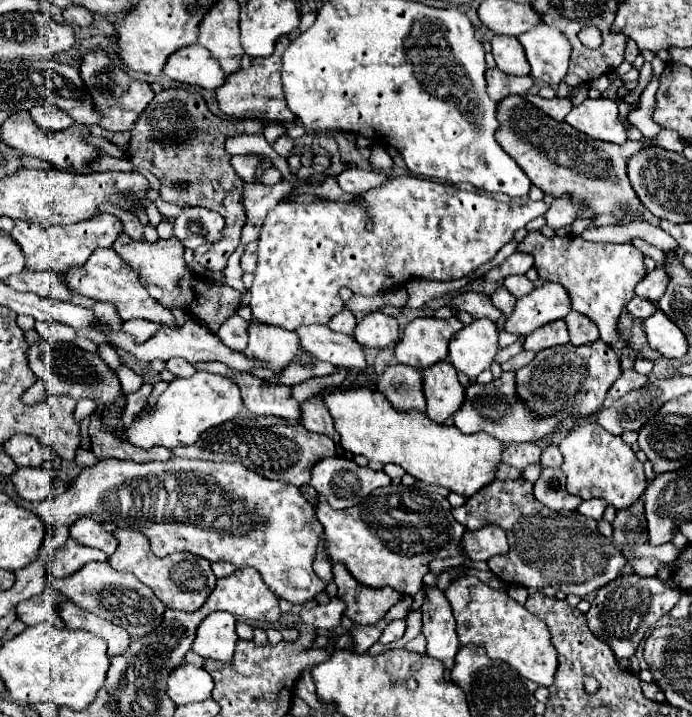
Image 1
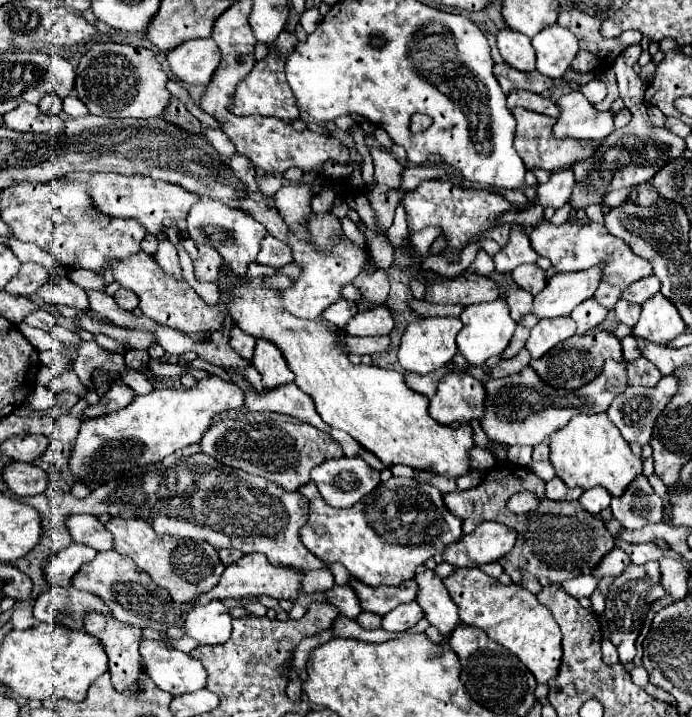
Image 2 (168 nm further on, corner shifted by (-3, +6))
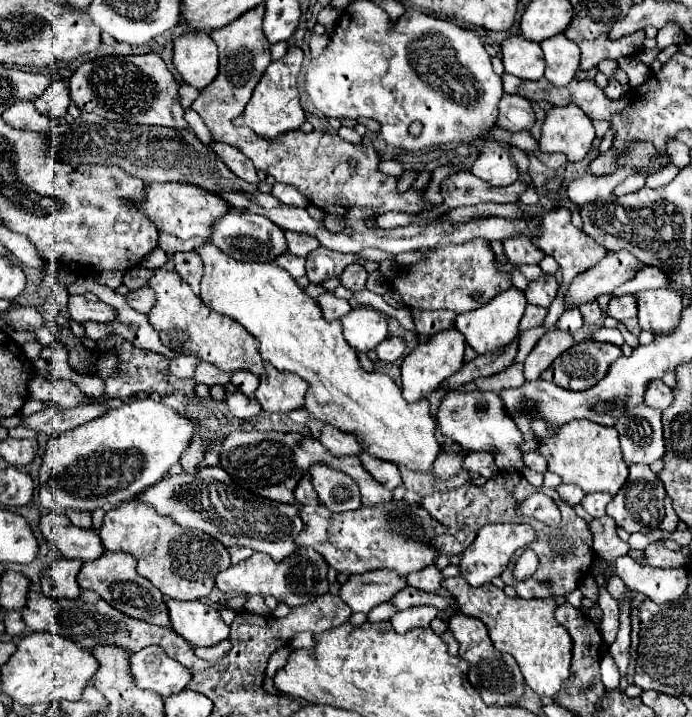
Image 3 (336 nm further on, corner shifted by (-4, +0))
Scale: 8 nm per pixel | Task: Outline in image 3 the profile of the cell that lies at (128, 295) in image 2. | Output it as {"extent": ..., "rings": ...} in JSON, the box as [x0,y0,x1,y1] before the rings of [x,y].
{"extent":[126,287,156,313],"rings":[[[140,287],[140,289],[136,289],[136,291],[128,291],[128,295],[126,295],[128,305],[130,305],[134,311],[138,311],[138,313],[148,313],[148,311],[152,309],[152,301],[154,301],[154,299],[156,299],[156,297],[152,297],[152,291],[146,289],[146,287]]]}

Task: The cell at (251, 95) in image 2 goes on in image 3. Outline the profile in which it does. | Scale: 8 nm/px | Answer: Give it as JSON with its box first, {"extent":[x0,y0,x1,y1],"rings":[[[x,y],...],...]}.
{"extent":[234,45,306,139],"rings":[[[288,45],[286,55],[268,65],[268,69],[264,71],[264,77],[260,79],[260,83],[256,85],[246,109],[242,111],[242,115],[238,115],[234,119],[234,125],[246,125],[254,133],[258,133],[260,137],[266,137],[266,139],[272,139],[286,131],[300,129],[300,125],[306,121],[304,111],[298,101],[298,89],[296,89],[296,79],[302,69],[302,61],[304,61],[302,49],[296,45]]]}

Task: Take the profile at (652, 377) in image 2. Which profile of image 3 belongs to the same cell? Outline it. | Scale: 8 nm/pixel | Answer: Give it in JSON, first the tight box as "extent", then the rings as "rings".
{"extent":[644,379,672,411],"rings":[[[660,379],[650,381],[646,385],[646,393],[644,393],[644,403],[650,407],[656,407],[660,411],[664,411],[670,403],[672,403],[672,389],[668,385],[664,385]]]}

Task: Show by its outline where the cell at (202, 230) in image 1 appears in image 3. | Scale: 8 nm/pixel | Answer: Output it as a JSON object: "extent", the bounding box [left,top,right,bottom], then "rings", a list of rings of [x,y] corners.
{"extent":[210,209,286,263],"rings":[[[234,209],[212,221],[210,243],[214,243],[220,251],[228,253],[236,261],[248,261],[248,263],[270,263],[272,257],[278,257],[280,253],[286,251],[284,231],[278,225],[274,225],[270,219],[262,215],[252,215]]]}

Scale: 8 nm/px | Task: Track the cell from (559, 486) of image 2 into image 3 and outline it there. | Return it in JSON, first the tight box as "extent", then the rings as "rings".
{"extent":[556,485,584,505],"rings":[[[558,485],[556,487],[556,491],[560,493],[560,497],[562,497],[562,501],[566,501],[568,505],[578,505],[580,501],[582,501],[582,497],[584,497],[584,491],[580,489],[580,487],[576,487],[576,485]]]}

